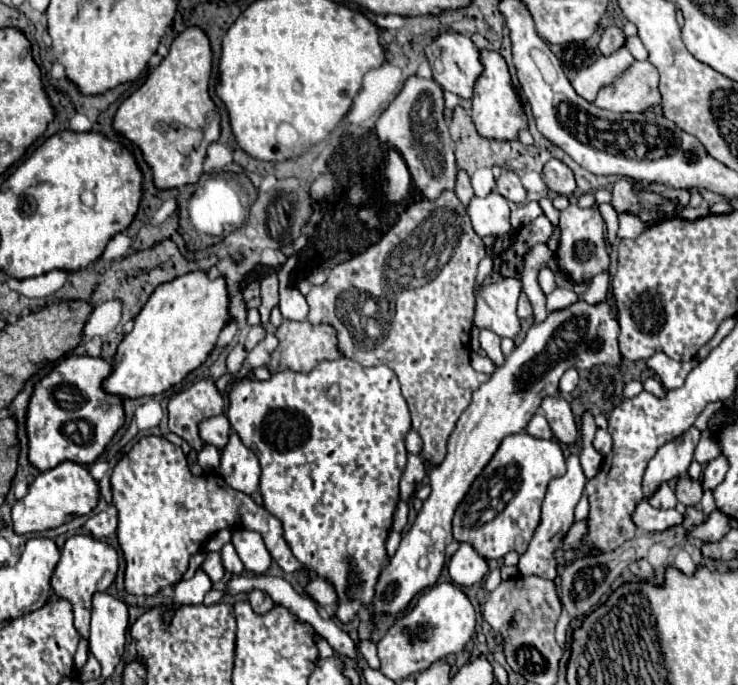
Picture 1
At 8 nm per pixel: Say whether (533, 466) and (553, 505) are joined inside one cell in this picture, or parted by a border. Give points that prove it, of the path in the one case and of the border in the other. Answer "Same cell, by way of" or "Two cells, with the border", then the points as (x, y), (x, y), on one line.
Two cells, with the border (518, 556), (526, 553), (529, 543), (541, 522), (541, 509), (549, 481), (553, 477), (560, 477), (566, 473), (566, 455)

